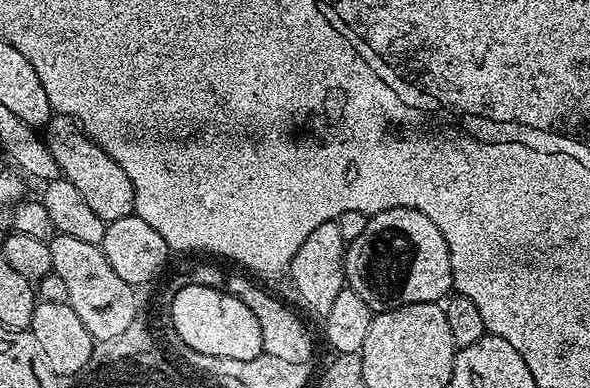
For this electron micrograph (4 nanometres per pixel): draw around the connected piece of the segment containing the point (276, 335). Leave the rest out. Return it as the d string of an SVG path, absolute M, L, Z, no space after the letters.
M215 263L211 269L193 269L193 277L197 277L197 285L206 285L212 289L223 288L235 299L247 303L251 307L251 315L259 319L259 331L263 335L263 351L267 355L275 355L275 359L284 359L290 363L309 365L313 357L313 337L301 317L293 309L288 309L277 297L272 297L265 289L252 285L245 277L233 273L225 282L221 282L222 266Z

